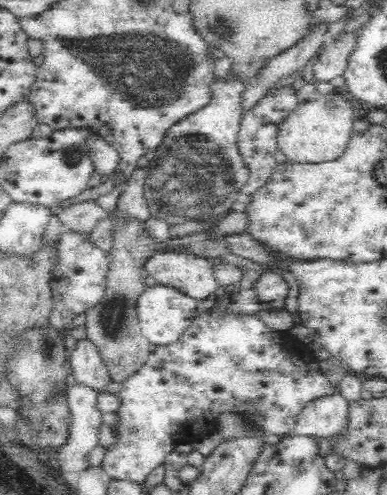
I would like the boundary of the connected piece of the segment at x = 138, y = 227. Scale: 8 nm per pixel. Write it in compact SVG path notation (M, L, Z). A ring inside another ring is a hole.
M117 209L107 213L112 221L113 246L109 253L109 270L106 276L105 296L99 304L85 311L87 337L96 345L100 359L108 370L112 382L122 382L133 376L150 356L150 341L140 332L136 304L138 298L147 290L141 270L150 257L170 252L174 248L172 240L158 241L152 237L145 221L129 214L121 214Z

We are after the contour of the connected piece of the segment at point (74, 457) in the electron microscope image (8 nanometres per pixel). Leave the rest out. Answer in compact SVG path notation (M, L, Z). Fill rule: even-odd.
M80 383L67 391L72 424L69 439L57 450L57 459L59 468L72 477L88 467L86 458L96 447L96 432L102 423L102 412L95 407L98 393L96 389Z

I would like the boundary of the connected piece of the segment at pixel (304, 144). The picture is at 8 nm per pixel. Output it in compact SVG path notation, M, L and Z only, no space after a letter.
M344 91L340 94L331 92L325 96L312 97L298 103L298 106L282 119L278 128L277 145L288 161L314 164L336 160L338 156L342 156L350 130L353 130L353 122L364 117L343 95Z

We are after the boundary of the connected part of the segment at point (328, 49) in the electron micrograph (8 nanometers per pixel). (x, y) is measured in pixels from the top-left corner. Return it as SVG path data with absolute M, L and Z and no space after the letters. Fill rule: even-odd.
M363 25L354 32L346 32L336 42L327 41L313 63L311 76L315 77L316 82L330 82L336 76L344 74L349 54L356 50L356 44L358 44L357 32L362 27Z

